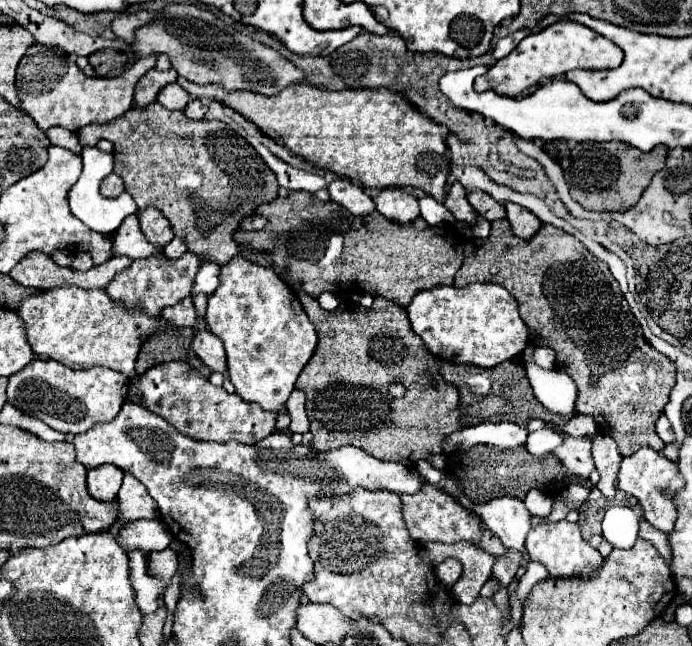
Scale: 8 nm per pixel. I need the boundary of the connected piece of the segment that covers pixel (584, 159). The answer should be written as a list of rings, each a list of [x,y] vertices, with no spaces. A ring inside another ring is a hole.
[[[585,142],[571,150],[571,164],[565,170],[571,198],[575,198],[587,210],[617,210],[625,212],[637,204],[639,196],[651,182],[651,176],[665,166],[667,148],[655,146],[651,152],[635,150],[621,142]]]

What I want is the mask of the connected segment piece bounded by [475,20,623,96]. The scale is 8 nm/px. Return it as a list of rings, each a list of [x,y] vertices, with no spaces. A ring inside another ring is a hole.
[[[559,20],[539,34],[531,34],[519,42],[519,46],[507,54],[505,58],[497,60],[495,66],[489,68],[487,74],[475,78],[475,90],[485,92],[493,90],[503,96],[519,96],[521,92],[539,86],[543,80],[555,78],[575,68],[583,70],[609,70],[617,68],[623,62],[623,50],[617,48],[611,40],[595,34],[587,26],[571,20]]]

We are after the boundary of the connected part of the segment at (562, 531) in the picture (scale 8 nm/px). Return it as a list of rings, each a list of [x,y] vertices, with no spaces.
[[[561,520],[555,526],[541,524],[541,526],[531,528],[527,534],[527,540],[525,540],[525,550],[533,562],[539,562],[547,568],[549,578],[553,578],[553,580],[559,580],[559,578],[591,578],[601,570],[601,566],[605,562],[605,558],[581,538],[579,526],[571,524],[567,520]]]

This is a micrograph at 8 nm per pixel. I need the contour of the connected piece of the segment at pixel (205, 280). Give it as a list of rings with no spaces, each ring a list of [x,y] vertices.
[[[203,262],[197,276],[191,294],[213,294],[219,284],[219,266],[215,262]]]

